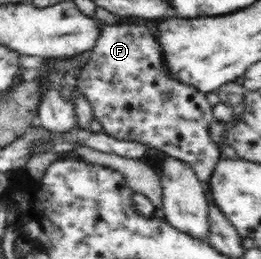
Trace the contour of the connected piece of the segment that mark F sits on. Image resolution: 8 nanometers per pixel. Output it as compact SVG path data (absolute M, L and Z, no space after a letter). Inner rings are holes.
M104 22L101 26L99 37L96 44L90 51L90 56L86 63L80 68L78 72L76 85L77 90L81 92L88 100L94 111L95 120L103 127L104 133L108 136L119 140L130 140L131 142L140 142L146 144L150 149L158 149L158 151L164 151L167 156L182 160L195 171L197 178L207 186L210 182L210 176L216 168L216 163L220 160L220 146L216 145L212 139L210 139L210 124L214 122L213 107L209 104L209 100L204 92L200 92L197 88L182 84L179 80L174 80L168 73L167 68L163 65L163 56L161 46L158 44L157 38L154 35L153 25L150 23L144 23L142 25L137 24L115 24L107 25Z

